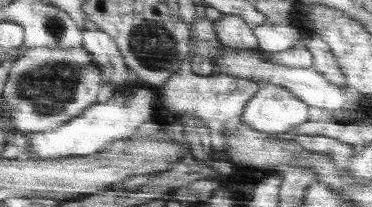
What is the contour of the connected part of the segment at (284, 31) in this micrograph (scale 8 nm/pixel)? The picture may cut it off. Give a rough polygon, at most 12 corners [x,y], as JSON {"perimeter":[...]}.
{"perimeter":[[291,22],[253,28],[258,48],[283,52],[302,37]]}

